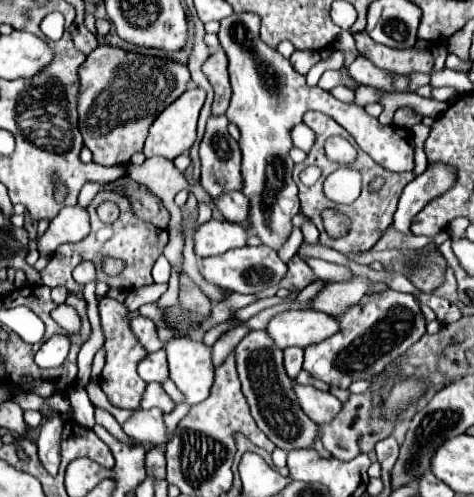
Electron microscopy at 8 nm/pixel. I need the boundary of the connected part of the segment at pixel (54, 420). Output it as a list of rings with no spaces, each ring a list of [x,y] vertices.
[[[52,415],[48,417],[42,425],[40,425],[40,437],[36,441],[38,445],[38,455],[42,465],[46,467],[46,471],[56,477],[58,473],[58,465],[60,465],[60,435],[62,435],[62,419],[60,415]]]

